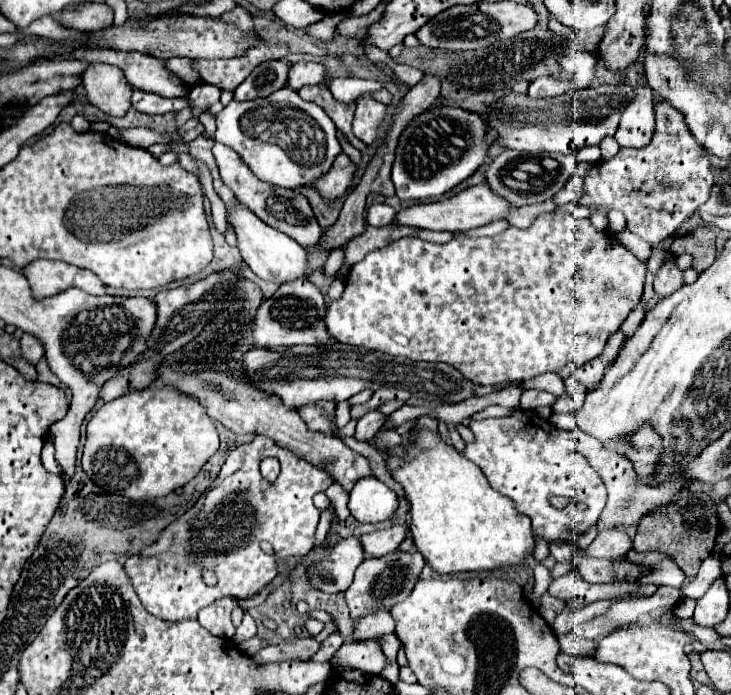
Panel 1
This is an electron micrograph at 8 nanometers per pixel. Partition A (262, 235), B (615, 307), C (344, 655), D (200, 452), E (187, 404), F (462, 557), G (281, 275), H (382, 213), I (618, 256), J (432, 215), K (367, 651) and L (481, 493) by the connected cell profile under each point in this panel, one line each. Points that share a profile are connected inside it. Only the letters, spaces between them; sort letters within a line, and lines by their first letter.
A G
B I
C K
D E
F L
H
J

